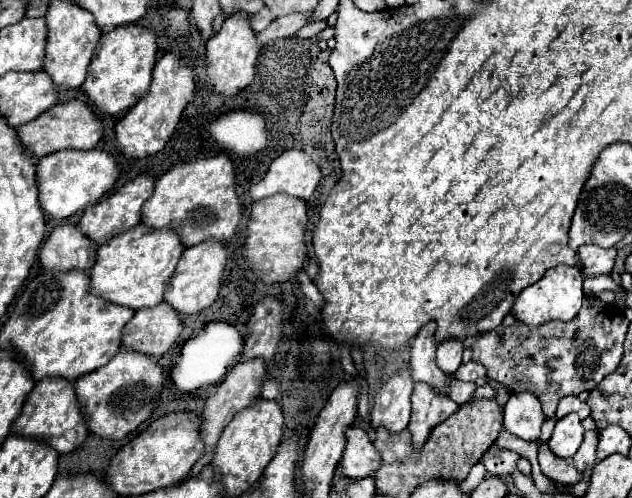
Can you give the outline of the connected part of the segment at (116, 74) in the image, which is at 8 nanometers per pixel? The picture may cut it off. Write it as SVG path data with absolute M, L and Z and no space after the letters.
M122 25L110 33L104 33L96 55L88 67L88 77L82 83L82 91L88 95L90 105L106 115L120 115L122 111L134 107L140 101L152 83L152 69L156 63L158 43L156 33L140 25Z

